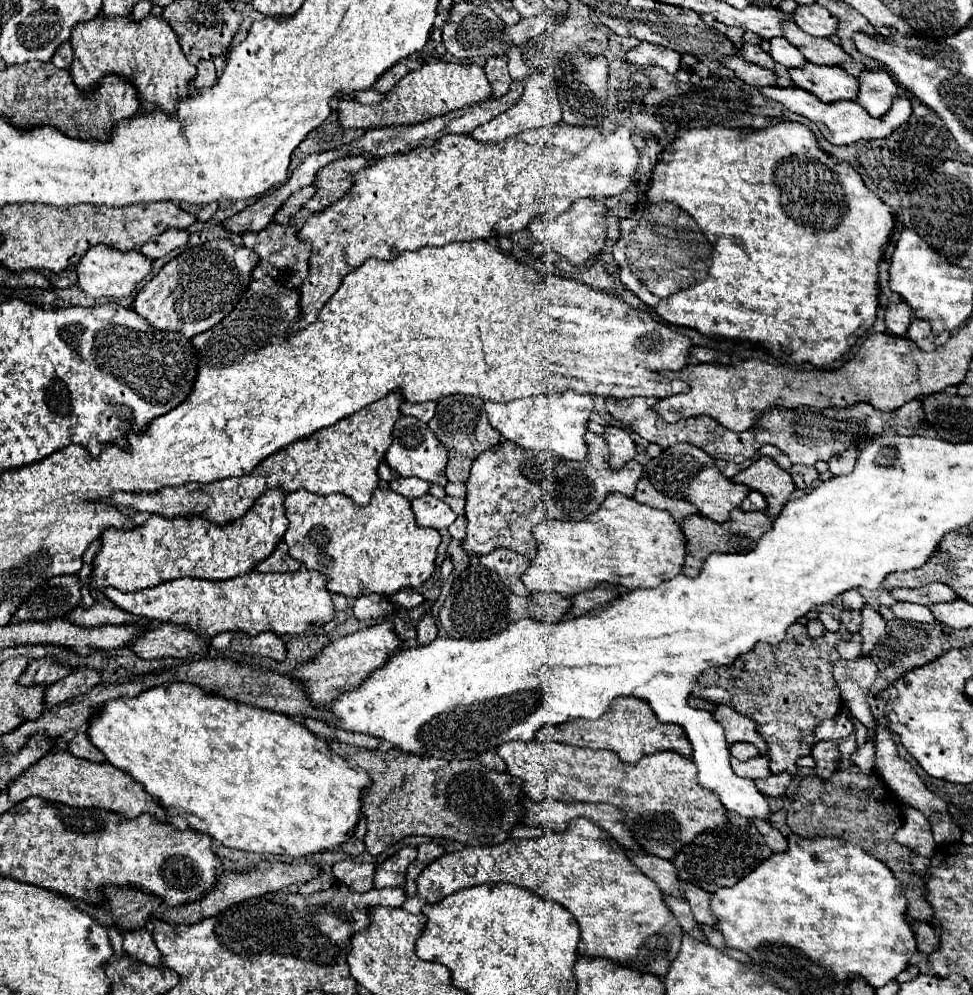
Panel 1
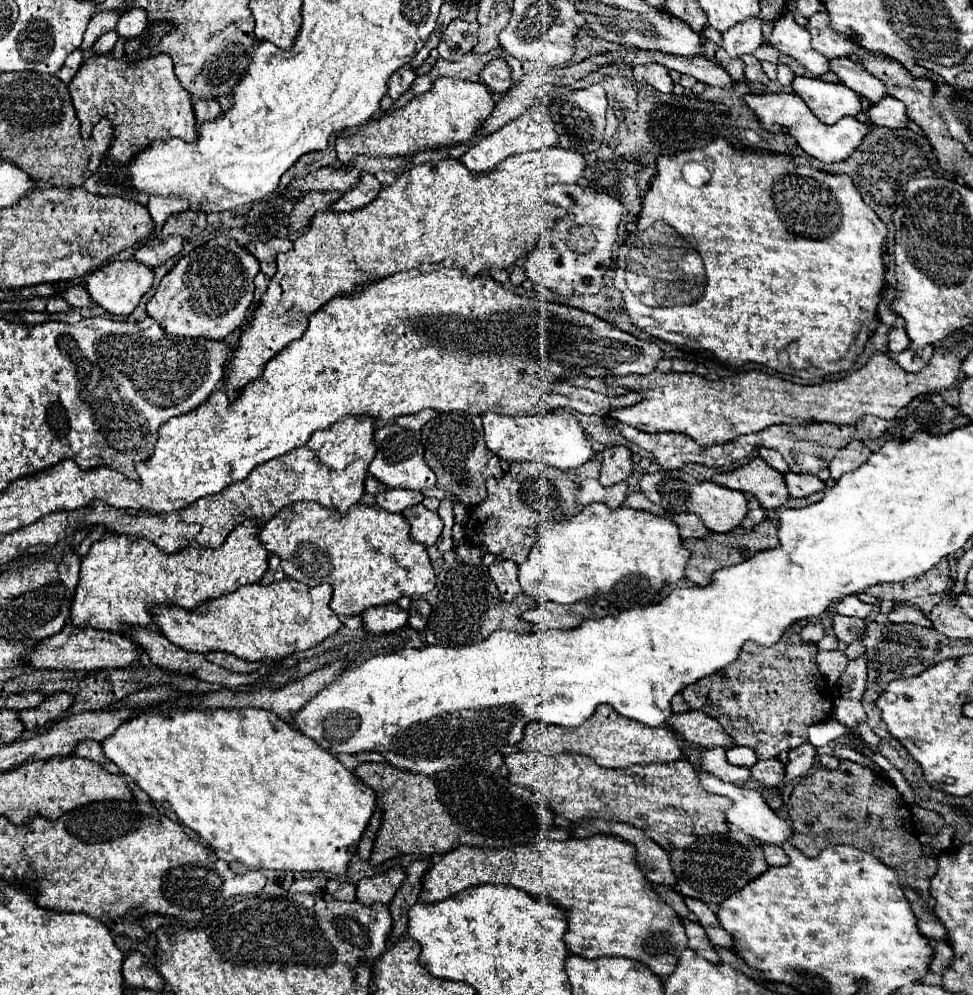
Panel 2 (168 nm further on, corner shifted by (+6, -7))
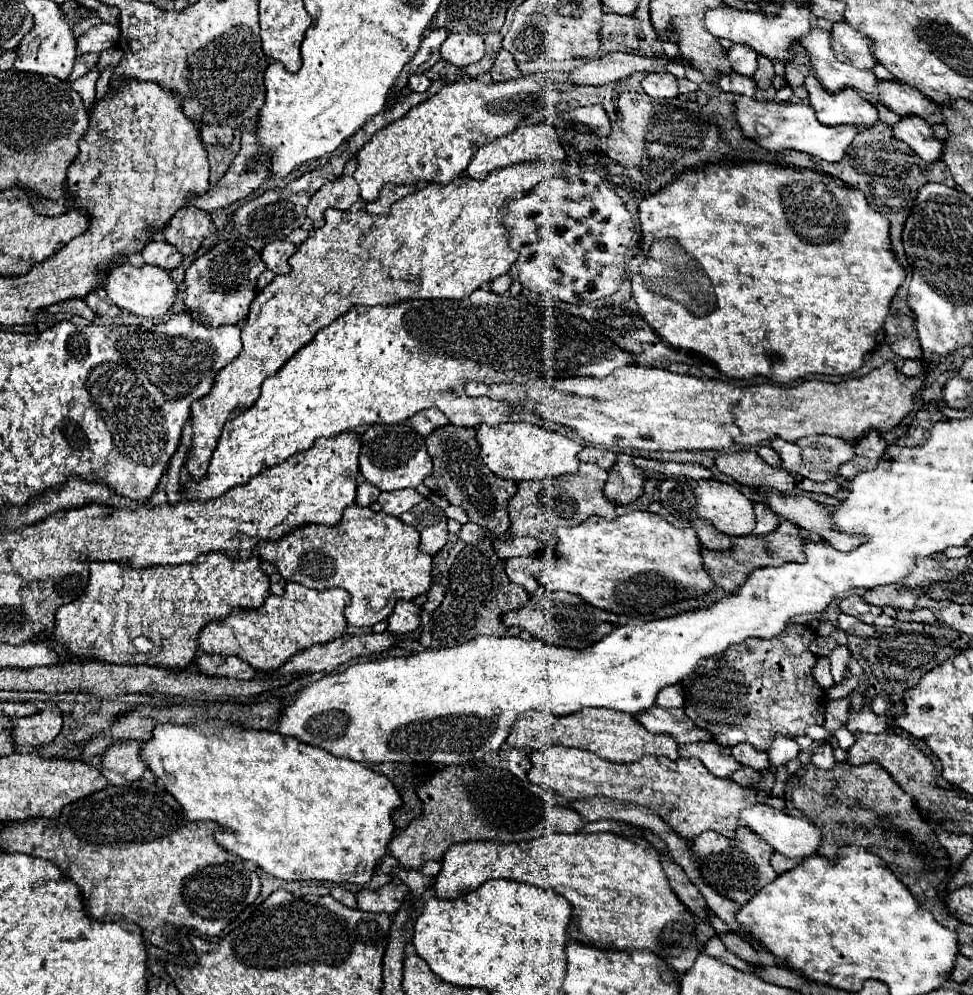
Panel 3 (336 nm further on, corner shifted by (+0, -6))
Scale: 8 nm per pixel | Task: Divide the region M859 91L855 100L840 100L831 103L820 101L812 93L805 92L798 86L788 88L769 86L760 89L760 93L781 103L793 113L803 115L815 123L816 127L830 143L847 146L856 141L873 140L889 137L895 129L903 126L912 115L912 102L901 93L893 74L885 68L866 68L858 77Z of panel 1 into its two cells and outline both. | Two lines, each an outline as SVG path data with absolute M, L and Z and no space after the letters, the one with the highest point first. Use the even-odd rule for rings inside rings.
M866 68L858 77L856 102L872 117L882 117L890 110L893 97L901 93L893 74L885 68Z
M769 86L759 90L764 97L781 103L793 113L803 115L815 123L816 127L830 143L837 146L847 146L856 141L873 140L889 137L895 129L903 126L912 115L912 102L908 97L899 93L893 97L890 110L882 117L872 117L863 109L856 100L840 100L831 103L820 101L818 97L812 96L812 93L805 92L798 86L788 88Z

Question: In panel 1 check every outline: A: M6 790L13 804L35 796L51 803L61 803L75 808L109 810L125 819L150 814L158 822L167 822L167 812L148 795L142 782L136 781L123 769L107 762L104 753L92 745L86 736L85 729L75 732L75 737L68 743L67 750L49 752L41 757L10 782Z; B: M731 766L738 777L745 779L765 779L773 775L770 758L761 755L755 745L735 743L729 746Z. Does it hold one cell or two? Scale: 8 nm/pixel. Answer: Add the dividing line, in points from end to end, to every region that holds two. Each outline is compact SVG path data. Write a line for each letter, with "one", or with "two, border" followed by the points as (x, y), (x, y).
A: two, border (67, 749), (76, 756), (96, 762), (106, 762)
B: two, border (758, 754), (748, 760), (731, 758)

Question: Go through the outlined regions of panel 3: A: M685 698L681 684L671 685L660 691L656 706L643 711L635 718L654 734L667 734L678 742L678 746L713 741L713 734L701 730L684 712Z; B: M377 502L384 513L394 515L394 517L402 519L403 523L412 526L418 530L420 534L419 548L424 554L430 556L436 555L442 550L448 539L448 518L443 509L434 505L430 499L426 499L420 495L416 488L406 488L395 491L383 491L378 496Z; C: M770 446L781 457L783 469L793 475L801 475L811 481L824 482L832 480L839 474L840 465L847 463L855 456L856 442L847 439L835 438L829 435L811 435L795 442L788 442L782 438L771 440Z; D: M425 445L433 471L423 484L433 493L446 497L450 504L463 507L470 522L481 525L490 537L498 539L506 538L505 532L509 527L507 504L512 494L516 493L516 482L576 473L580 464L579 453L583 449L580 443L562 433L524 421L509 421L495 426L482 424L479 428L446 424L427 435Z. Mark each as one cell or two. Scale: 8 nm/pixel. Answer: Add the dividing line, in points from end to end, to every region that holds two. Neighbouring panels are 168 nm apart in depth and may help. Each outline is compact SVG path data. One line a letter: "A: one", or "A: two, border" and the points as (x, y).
A: two, border (656, 706), (670, 707), (683, 708)
B: two, border (425, 498), (411, 507), (398, 517)
C: one
D: two, border (479, 428), (476, 438), (479, 445), (479, 454), (483, 462), (493, 473), (515, 482)

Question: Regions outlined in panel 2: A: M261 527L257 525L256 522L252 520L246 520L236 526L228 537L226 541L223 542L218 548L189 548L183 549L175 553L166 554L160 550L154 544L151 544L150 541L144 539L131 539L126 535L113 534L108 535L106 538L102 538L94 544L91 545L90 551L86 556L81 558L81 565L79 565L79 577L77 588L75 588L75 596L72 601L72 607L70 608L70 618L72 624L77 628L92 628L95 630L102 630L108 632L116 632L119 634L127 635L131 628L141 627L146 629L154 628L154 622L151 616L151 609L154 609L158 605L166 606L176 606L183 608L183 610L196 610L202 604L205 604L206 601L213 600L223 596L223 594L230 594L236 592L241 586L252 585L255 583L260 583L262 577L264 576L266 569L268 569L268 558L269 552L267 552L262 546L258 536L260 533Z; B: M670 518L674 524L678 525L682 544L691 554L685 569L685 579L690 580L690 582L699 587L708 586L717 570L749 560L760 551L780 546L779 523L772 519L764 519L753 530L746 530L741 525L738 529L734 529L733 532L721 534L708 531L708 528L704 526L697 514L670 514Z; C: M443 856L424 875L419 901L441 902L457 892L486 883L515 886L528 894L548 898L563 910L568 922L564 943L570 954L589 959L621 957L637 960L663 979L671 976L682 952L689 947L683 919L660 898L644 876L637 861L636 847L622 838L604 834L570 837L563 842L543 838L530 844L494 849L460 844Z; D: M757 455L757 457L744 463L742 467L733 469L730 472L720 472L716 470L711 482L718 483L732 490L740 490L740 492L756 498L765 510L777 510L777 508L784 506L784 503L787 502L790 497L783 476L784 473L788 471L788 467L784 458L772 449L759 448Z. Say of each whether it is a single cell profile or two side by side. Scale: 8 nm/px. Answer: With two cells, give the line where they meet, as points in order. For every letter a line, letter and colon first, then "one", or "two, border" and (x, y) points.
A: one
B: two, border (710, 532), (707, 538), (688, 538), (682, 541)
C: one
D: two, border (758, 457), (761, 457), (782, 475)

